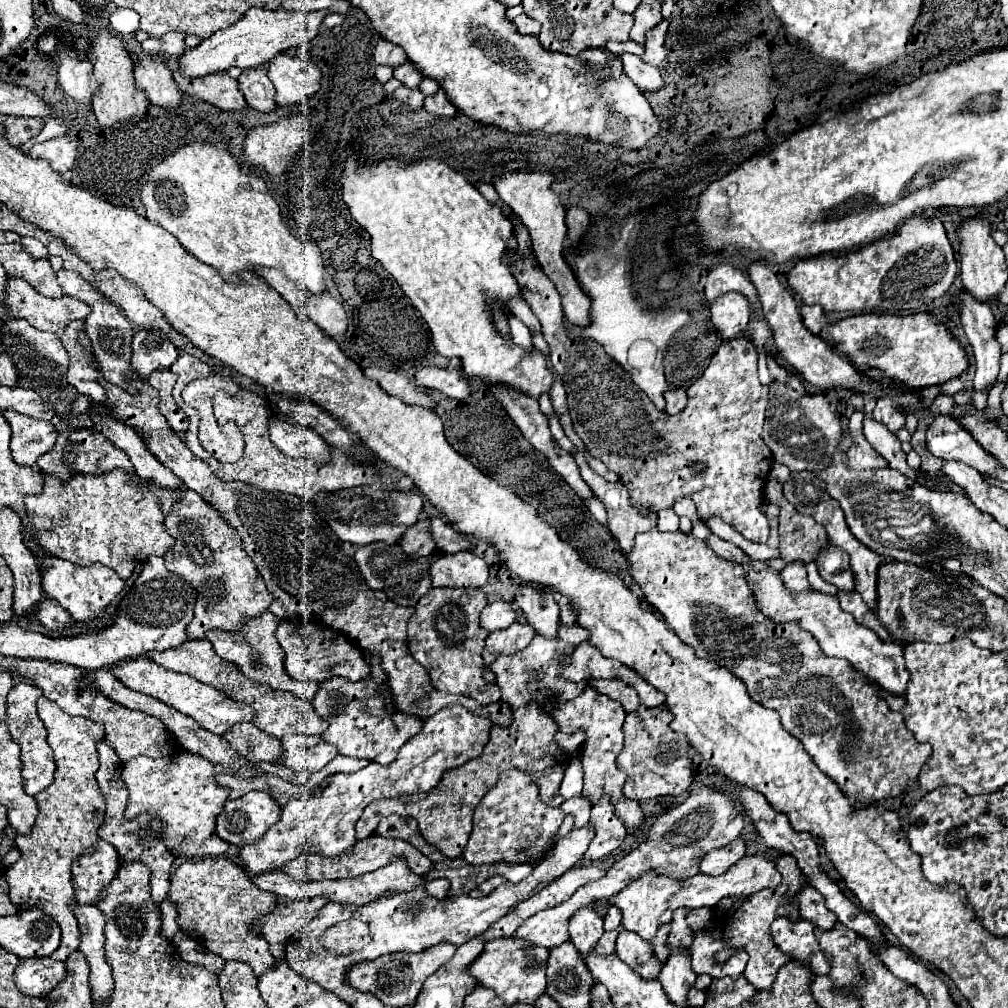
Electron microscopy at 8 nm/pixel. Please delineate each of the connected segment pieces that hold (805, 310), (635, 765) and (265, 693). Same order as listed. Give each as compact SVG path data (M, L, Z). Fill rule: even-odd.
M802 304L800 306L800 312L802 312L802 318L804 318L804 326L812 334L820 334L820 330L826 326L822 308L820 306L806 306L806 304Z
M640 706L636 712L628 712L624 720L624 748L616 762L626 772L624 794L630 800L650 800L658 796L678 796L692 782L692 760L688 758L688 742L682 734L670 730L672 714L666 708Z
M186 640L182 646L174 650L164 650L164 652L150 652L148 654L156 664L164 666L166 670L174 672L186 672L188 676L214 686L222 694L226 694L232 700L242 700L254 710L254 718L250 720L256 728L266 732L272 738L282 738L286 734L322 734L326 730L326 720L322 720L316 712L312 702L306 702L302 698L294 698L292 694L286 692L274 692L268 686L258 686L256 682L250 682L236 664L222 660L220 656L214 654L212 644L208 640Z

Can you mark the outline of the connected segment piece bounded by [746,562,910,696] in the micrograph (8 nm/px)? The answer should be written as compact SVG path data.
M752 562L752 570L746 572L746 576L750 578L750 582L754 586L758 608L768 618L774 618L774 622L798 620L800 626L816 638L816 642L820 644L820 648L826 656L836 656L836 658L848 660L854 670L868 676L882 690L886 690L894 696L904 696L906 694L906 684L910 680L910 674L904 666L904 648L900 644L882 642L870 628L858 624L848 612L844 612L838 606L836 596L820 594L812 588L806 590L806 592L792 594L784 588L780 574L776 570L766 568L764 562Z

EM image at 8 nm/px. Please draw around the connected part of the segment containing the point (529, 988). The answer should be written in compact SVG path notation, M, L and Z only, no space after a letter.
M512 936L486 942L482 954L466 970L470 976L476 978L478 986L492 988L506 1006L534 1004L534 1000L546 990L546 972L544 972L546 960L548 960L546 948L530 946L524 940Z

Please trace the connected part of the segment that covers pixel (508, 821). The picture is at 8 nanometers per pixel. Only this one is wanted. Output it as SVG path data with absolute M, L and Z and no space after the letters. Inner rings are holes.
M506 770L474 810L474 828L462 856L468 864L490 864L496 860L538 864L552 846L552 836L562 820L560 808L550 808L538 798L538 788L528 774Z

